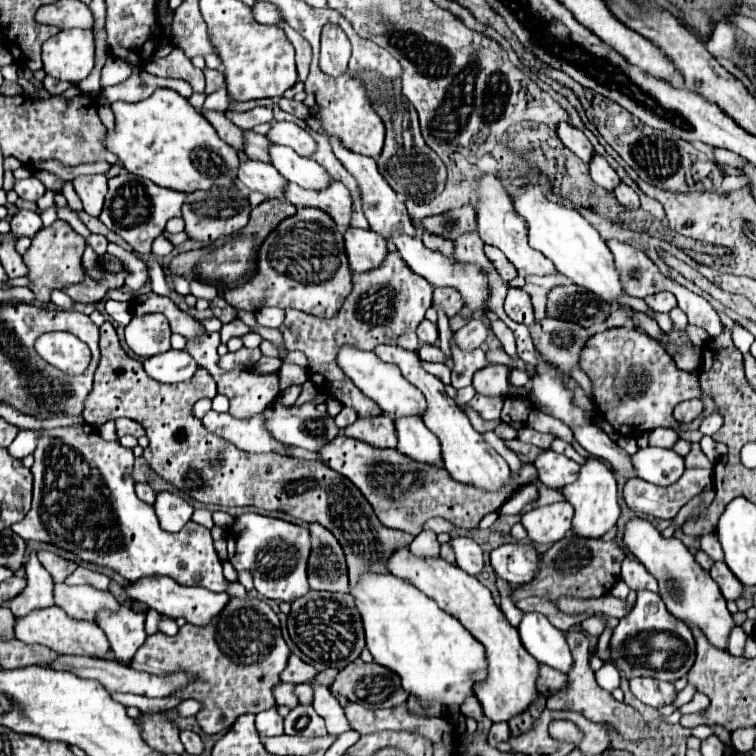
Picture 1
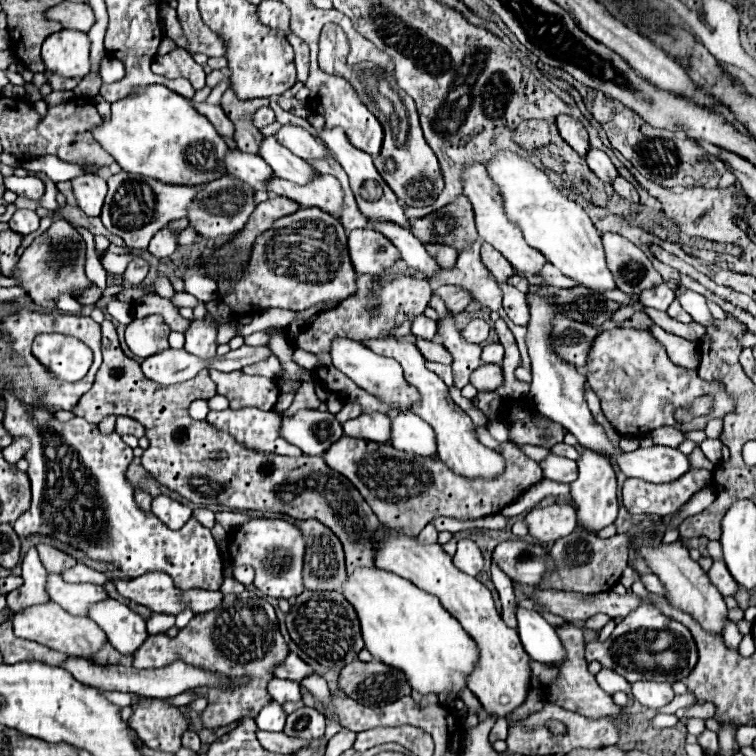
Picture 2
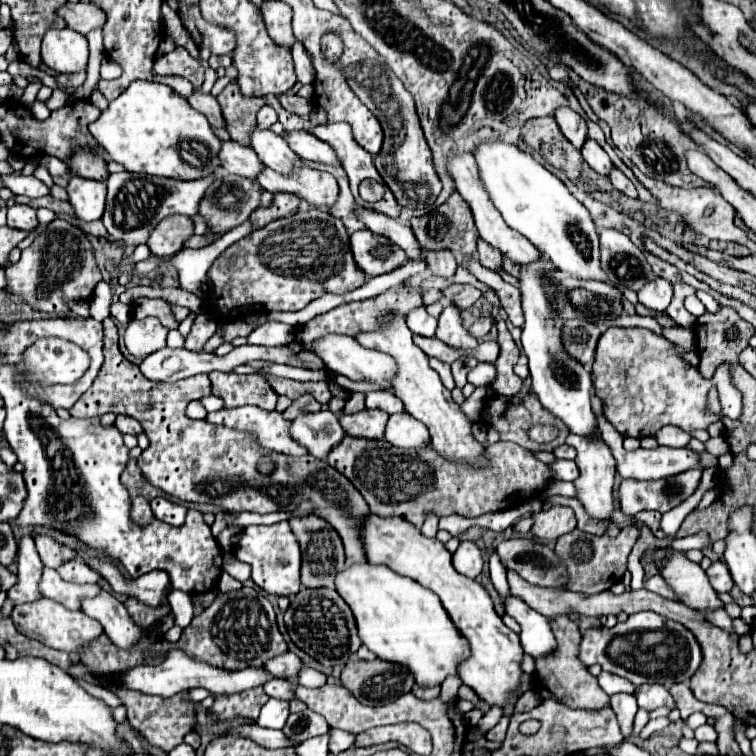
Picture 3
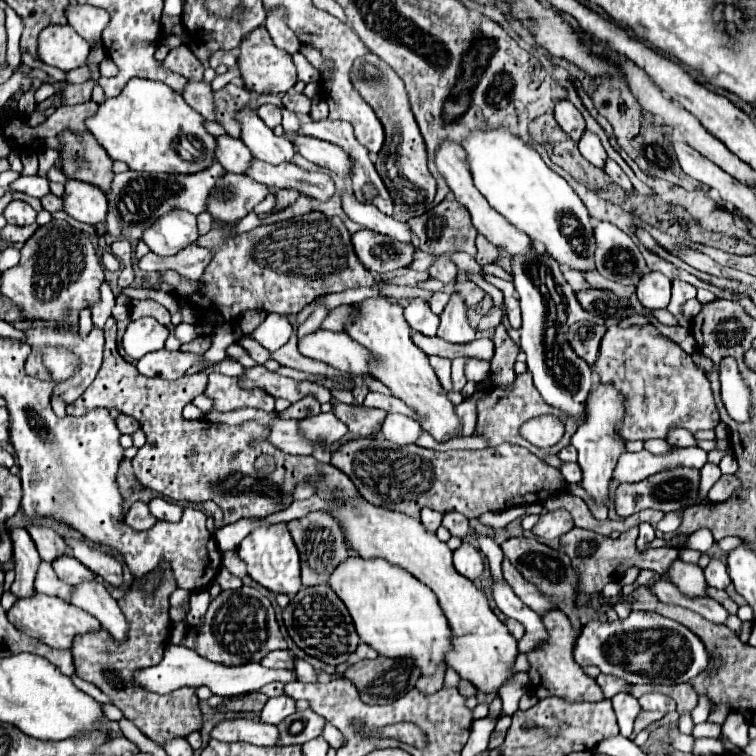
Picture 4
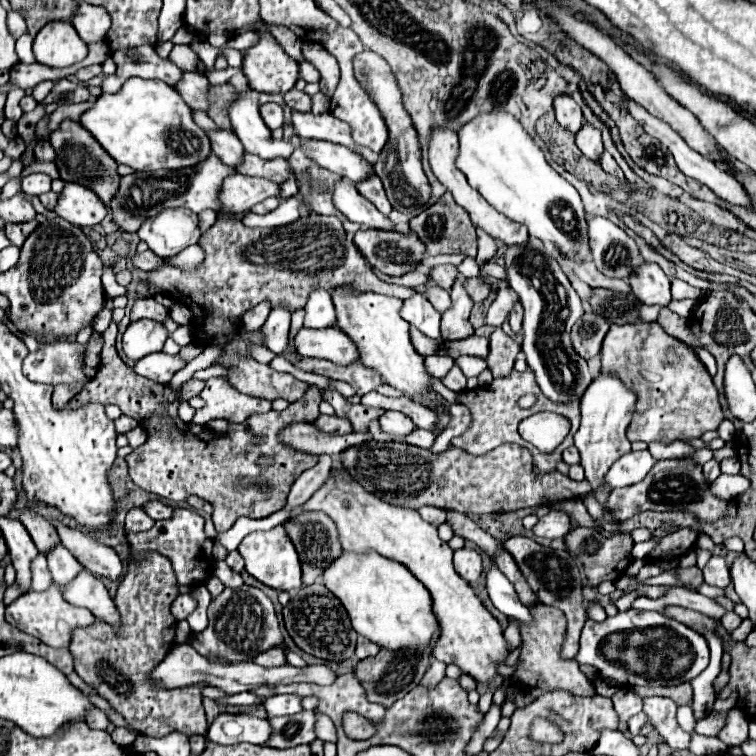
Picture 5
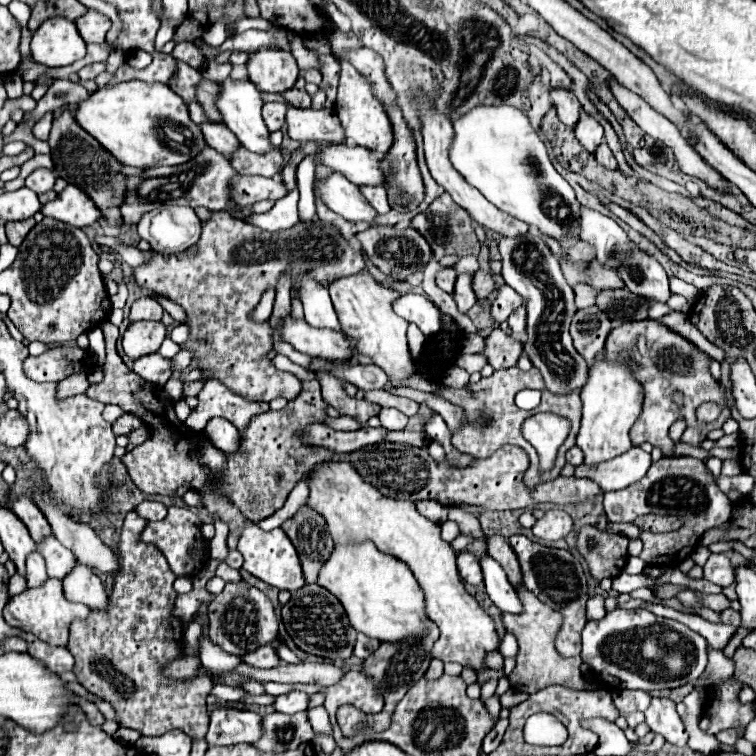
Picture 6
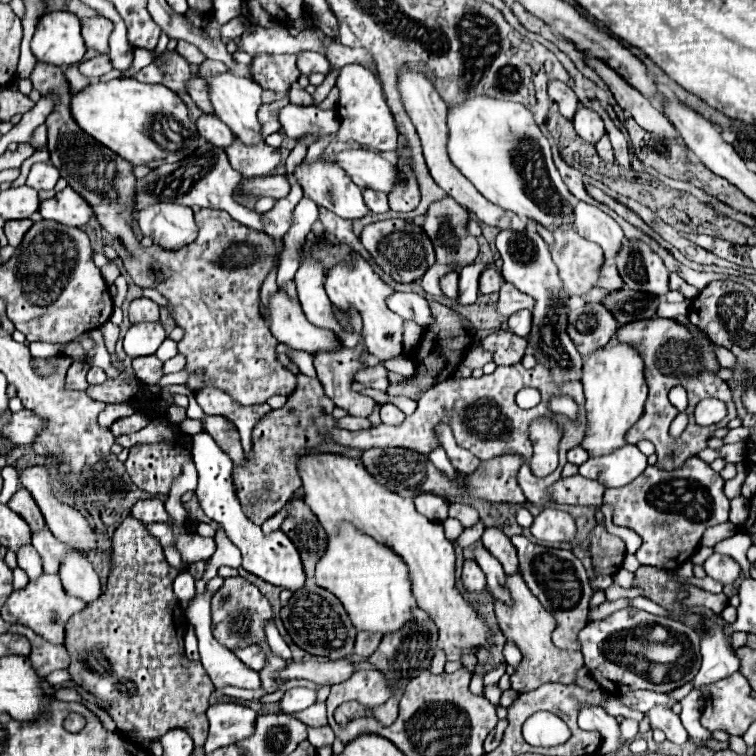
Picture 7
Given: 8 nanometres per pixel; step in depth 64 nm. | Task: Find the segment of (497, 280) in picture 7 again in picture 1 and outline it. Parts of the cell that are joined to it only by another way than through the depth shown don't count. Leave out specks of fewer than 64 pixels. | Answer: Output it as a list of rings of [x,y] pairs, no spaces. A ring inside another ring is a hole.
[[[434,288],[434,304],[440,304],[448,318],[464,308],[462,294],[456,288]]]

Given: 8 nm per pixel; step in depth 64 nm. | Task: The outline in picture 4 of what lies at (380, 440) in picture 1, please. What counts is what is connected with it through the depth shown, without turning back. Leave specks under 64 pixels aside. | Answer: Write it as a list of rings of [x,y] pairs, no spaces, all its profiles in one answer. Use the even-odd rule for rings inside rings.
[[[332,398],[334,414],[348,424],[350,434],[354,436],[372,436],[374,430],[380,430],[380,424],[386,416],[386,412],[378,408],[364,408],[364,406],[350,406],[336,398]]]

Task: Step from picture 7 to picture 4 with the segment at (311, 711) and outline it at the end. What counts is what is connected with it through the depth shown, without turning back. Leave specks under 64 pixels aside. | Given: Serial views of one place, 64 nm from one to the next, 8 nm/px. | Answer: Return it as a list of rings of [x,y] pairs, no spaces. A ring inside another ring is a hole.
[[[326,722],[326,726],[324,726],[324,732],[322,732],[322,738],[332,746],[332,748],[340,748],[342,744],[344,744],[344,738],[342,738],[342,734],[330,724],[330,722]]]

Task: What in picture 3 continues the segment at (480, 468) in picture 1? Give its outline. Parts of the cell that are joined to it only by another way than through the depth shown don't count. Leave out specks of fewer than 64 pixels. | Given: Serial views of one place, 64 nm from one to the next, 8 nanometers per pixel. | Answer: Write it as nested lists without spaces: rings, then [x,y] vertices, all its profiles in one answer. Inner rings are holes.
[[[392,314],[374,332],[360,332],[354,338],[362,346],[384,352],[396,360],[398,370],[392,378],[394,394],[404,402],[406,412],[410,412],[414,418],[418,418],[426,424],[434,450],[438,450],[444,458],[448,458],[452,462],[466,460],[468,464],[482,464],[482,460],[486,460],[484,448],[472,438],[468,418],[462,414],[460,406],[450,398],[450,390],[446,390],[442,386],[440,376],[428,366],[428,356],[412,342],[412,332],[408,330],[408,326],[400,314]]]

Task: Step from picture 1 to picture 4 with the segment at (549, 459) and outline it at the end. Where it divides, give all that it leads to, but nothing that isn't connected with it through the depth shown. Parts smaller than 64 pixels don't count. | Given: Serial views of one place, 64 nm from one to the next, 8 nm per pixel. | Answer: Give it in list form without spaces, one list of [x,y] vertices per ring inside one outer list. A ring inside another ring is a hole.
[[[564,462],[564,466],[560,468],[560,472],[562,472],[562,476],[564,476],[568,482],[572,482],[572,484],[578,484],[578,482],[582,480],[582,470],[580,470],[580,466],[574,464],[574,462]]]

